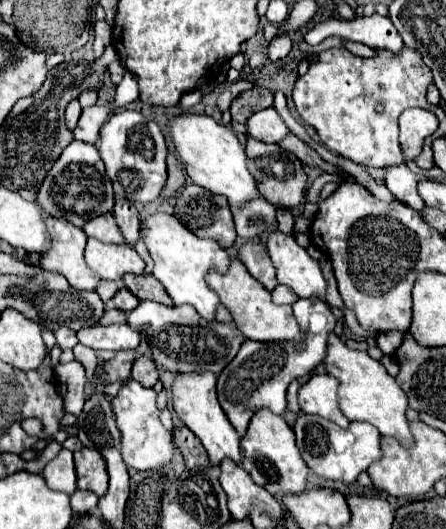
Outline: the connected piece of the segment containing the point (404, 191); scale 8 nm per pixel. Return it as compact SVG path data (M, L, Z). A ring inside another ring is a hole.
M393 165L385 169L385 185L393 193L393 197L399 203L419 211L423 209L424 202L417 193L417 183L419 175L413 173L407 165Z

